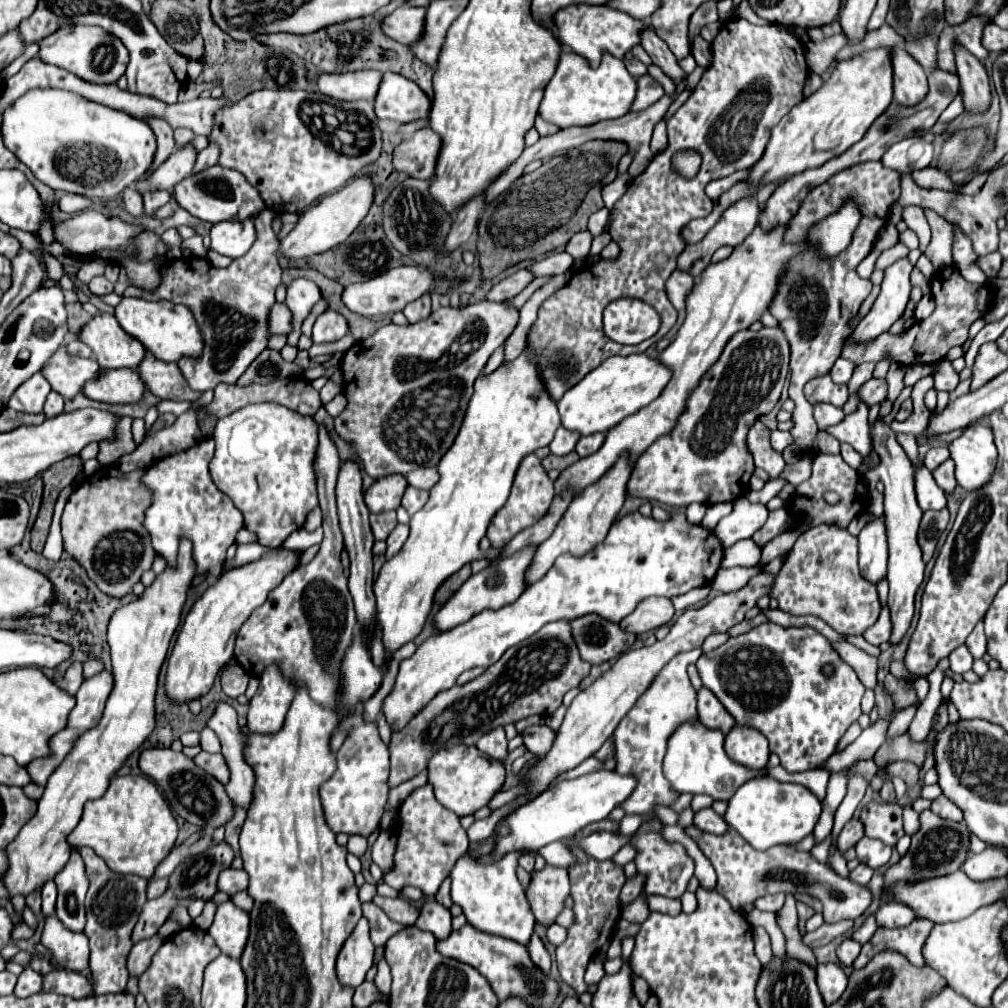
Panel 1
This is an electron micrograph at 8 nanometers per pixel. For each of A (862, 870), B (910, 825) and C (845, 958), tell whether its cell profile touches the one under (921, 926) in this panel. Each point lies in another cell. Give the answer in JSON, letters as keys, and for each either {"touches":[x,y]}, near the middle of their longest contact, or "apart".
{"A":"apart","B":"apart","C":{"touches":[857,956]}}

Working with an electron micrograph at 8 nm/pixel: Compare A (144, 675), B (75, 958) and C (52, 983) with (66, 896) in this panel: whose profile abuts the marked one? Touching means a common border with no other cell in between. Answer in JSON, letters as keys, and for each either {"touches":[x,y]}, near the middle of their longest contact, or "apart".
{"A":{"touches":[64,865]},"B":{"touches":[65,925]},"C":"apart"}

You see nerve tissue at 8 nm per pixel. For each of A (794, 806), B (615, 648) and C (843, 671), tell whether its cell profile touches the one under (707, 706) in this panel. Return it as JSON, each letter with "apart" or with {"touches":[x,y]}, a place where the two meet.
{"A":"apart","B":"apart","C":{"touches":[720,702]}}

